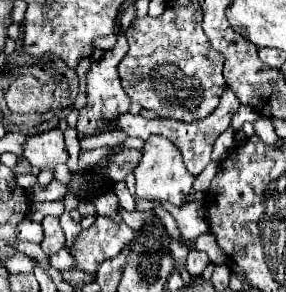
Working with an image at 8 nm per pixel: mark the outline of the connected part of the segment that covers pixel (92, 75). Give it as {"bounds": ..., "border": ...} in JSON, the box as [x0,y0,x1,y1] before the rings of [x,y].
{"bounds":[76,19,130,135],"border":[[[116,19],[114,23],[116,23],[114,25],[114,33],[118,37],[116,45],[112,49],[108,49],[100,61],[92,63],[90,69],[88,69],[88,73],[86,73],[86,101],[88,103],[86,103],[86,107],[80,109],[80,113],[78,113],[78,125],[76,125],[78,133],[82,133],[82,135],[96,135],[98,127],[106,125],[108,119],[120,117],[130,107],[130,99],[126,97],[126,93],[124,93],[124,89],[120,85],[120,77],[118,77],[118,63],[122,61],[122,57],[128,51],[128,41],[126,41],[126,31],[122,29],[120,21]]]}

